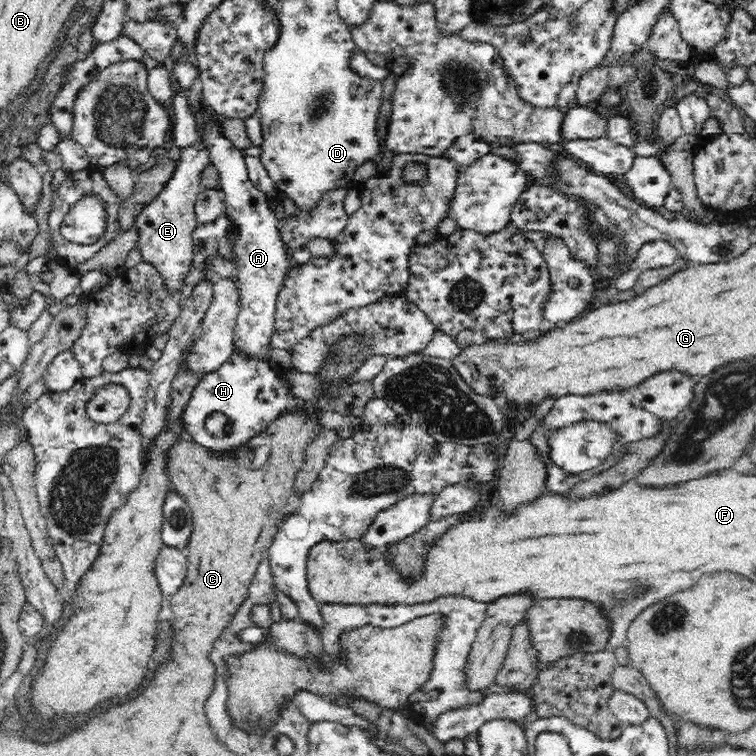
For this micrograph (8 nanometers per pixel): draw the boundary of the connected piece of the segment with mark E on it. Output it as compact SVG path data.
M199 142L180 151L180 158L175 161L170 178L163 184L160 192L142 210L136 214L134 225L135 247L138 248L142 261L159 275L163 283L164 294L173 300L186 286L186 278L193 257L192 231L198 224L194 217L194 199L202 190L201 174L209 163L206 150Z

